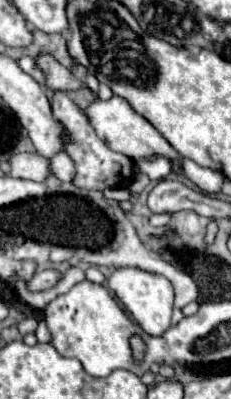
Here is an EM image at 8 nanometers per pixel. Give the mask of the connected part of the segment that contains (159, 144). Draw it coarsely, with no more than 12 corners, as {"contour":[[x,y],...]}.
{"contour":[[119,96],[85,114],[133,162],[159,156],[183,176],[179,152]]}

